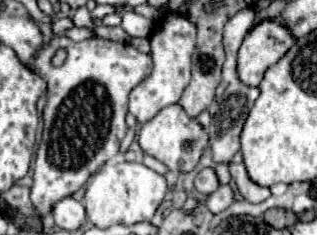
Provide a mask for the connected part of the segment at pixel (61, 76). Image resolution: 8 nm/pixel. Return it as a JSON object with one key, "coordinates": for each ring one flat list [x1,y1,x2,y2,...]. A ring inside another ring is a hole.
{"coordinates":[[56,36,34,54,30,70,48,82,44,132,36,154,30,194,34,206,46,214,60,198,82,188,90,174,118,154,118,146,126,136,124,116,128,112,128,94,150,74,152,58,126,42,118,44,98,36,76,42,68,36],[58,48,66,48,68,58,60,68,54,68,50,58]]}

